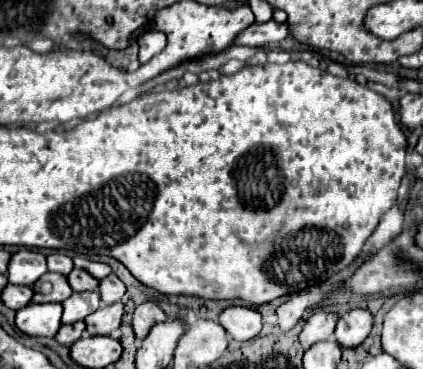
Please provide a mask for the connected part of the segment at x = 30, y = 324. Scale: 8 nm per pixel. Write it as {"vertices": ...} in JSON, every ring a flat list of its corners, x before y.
{"vertices":[[28,304,16,312,16,326,30,336,54,338,62,322,60,304]]}

